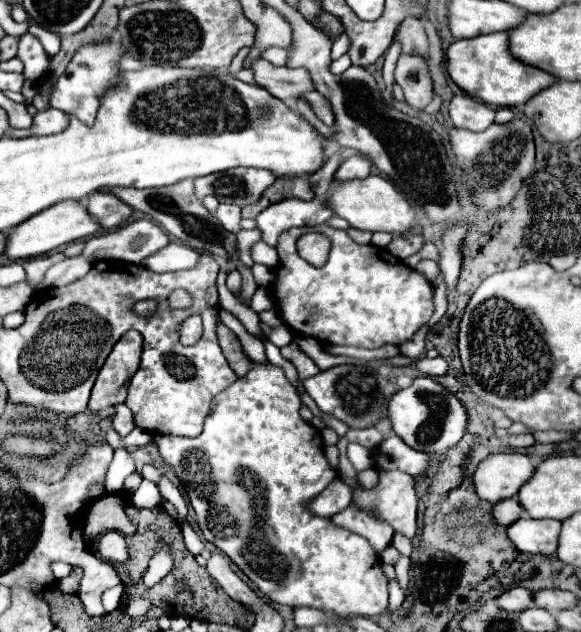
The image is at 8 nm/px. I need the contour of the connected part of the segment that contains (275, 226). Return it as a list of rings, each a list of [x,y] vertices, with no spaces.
[[[288,198],[284,202],[276,202],[262,210],[256,218],[256,228],[262,232],[262,240],[270,246],[276,246],[278,236],[294,226],[318,226],[332,218],[332,210],[324,206],[322,198],[314,200],[298,200]]]

